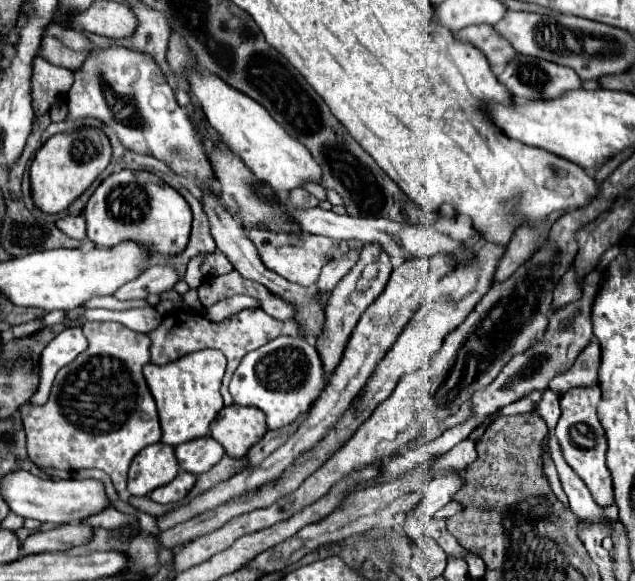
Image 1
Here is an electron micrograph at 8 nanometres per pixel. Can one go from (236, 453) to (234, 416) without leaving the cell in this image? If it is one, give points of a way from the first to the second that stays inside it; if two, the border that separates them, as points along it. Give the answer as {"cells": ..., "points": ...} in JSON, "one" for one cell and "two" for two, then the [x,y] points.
{"cells":"one","points":[[237,435]]}

